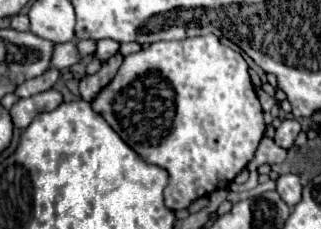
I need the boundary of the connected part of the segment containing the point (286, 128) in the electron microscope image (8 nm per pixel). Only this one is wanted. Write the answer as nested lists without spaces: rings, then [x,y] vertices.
[[[284,120],[284,122],[276,128],[276,138],[274,138],[274,142],[276,142],[280,148],[288,150],[288,148],[294,144],[294,140],[296,140],[298,134],[300,134],[300,124],[298,124],[296,120]]]

